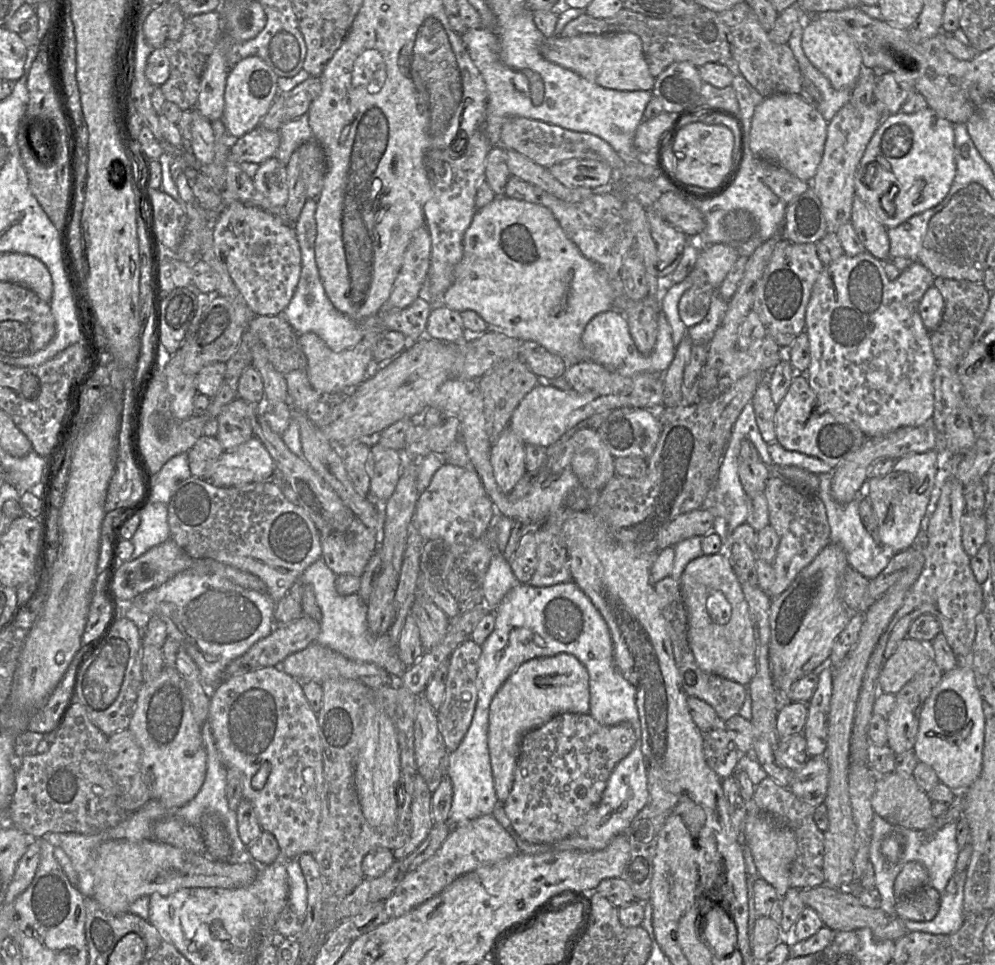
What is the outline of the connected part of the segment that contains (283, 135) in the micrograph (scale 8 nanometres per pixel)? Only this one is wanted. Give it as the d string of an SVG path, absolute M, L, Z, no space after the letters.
M307 112L287 120L278 129L278 132L280 135L280 145L274 157L283 164L289 161L291 154L299 146L309 140L315 140L309 125Z

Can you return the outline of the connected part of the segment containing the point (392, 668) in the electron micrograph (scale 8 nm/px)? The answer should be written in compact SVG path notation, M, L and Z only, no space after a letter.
M321 557L310 565L298 579L303 585L312 587L316 603L321 611L320 632L315 642L348 659L374 663L385 669L395 679L400 679L408 666L400 660L396 642L392 641L387 634L376 636L371 633L367 623L367 602L357 593L339 595L335 589L336 578L337 575L329 569Z

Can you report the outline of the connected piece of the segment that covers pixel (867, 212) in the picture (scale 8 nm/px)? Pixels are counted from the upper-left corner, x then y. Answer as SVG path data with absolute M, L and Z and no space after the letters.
M855 196L853 200L851 223L865 246L866 252L881 261L890 261L888 229L858 196Z

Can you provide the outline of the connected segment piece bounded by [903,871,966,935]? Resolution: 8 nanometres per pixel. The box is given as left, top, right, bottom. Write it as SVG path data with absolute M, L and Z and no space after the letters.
M966 871L955 872L953 875L957 883L954 894L944 893L940 900L940 909L936 917L929 922L915 922L904 920L908 932L921 932L932 935L952 935L962 926L964 921L964 887Z

